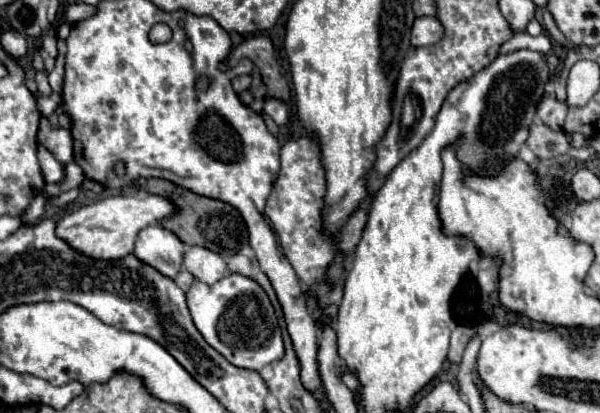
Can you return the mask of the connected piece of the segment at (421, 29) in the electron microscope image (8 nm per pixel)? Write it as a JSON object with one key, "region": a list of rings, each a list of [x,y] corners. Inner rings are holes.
{"region":[[[424,16],[414,20],[410,42],[412,46],[430,46],[430,44],[436,44],[442,34],[444,34],[444,28],[440,28],[440,22],[432,16]]]}

